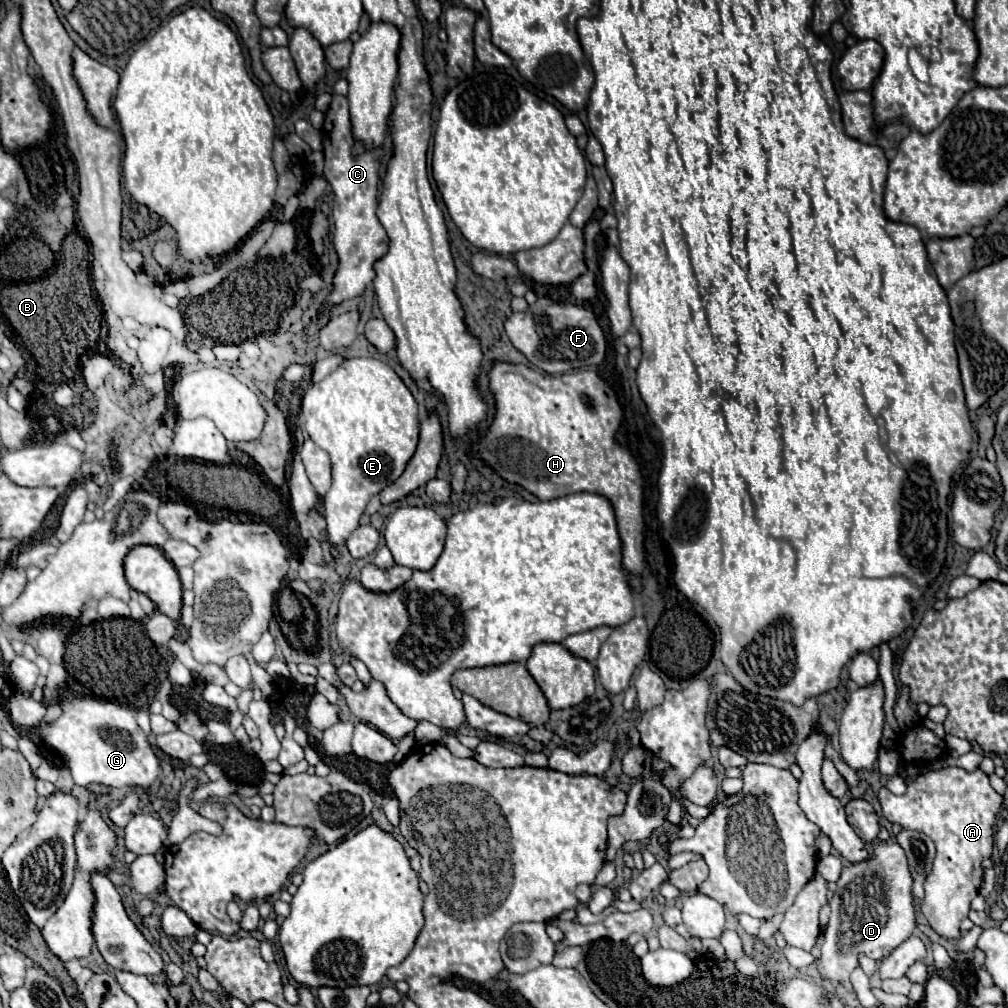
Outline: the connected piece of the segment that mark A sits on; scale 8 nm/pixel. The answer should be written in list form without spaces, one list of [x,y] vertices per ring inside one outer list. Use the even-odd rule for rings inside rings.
[[[951,766],[951,768],[943,768],[939,772],[919,774],[915,780],[911,780],[907,784],[907,792],[903,796],[895,796],[893,792],[889,792],[883,786],[879,790],[879,802],[883,808],[883,816],[889,822],[897,822],[909,830],[925,832],[935,842],[937,856],[935,856],[931,874],[927,874],[927,878],[925,878],[925,898],[921,900],[921,912],[925,914],[931,928],[939,936],[959,938],[959,924],[969,914],[969,904],[979,894],[979,888],[981,888],[979,880],[983,876],[983,868],[979,862],[983,856],[991,856],[991,852],[993,852],[995,822],[997,822],[997,812],[1001,810],[1003,796],[999,796],[991,788],[987,774],[983,774],[981,770],[975,770],[969,774],[961,768]]]

